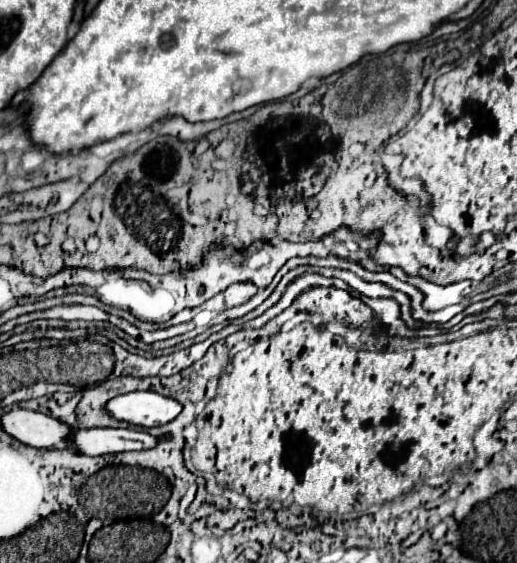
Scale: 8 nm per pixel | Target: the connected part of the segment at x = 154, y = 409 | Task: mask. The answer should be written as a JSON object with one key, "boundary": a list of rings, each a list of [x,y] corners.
{"boundary":[[[133,391],[119,395],[107,403],[109,413],[125,423],[141,427],[167,425],[179,417],[183,405],[171,397],[153,391]]]}

